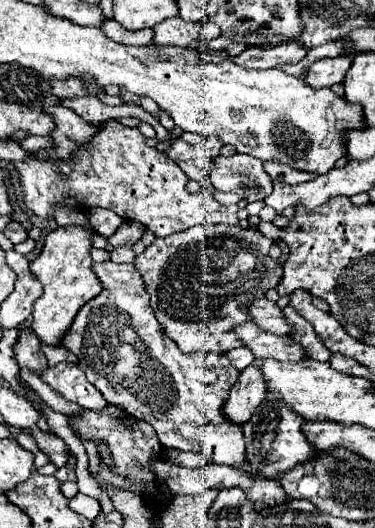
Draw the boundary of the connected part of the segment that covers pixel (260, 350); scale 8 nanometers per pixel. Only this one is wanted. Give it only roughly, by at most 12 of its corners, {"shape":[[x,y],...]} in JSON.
{"shape":[[251,322],[233,328],[255,358],[305,358],[289,336]]}

